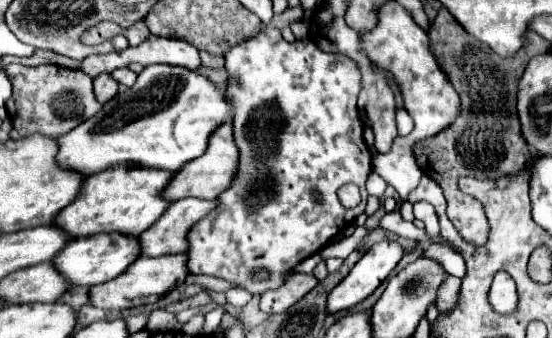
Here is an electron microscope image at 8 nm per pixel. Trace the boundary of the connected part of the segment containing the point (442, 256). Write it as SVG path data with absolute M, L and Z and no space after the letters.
M430 244L430 246L422 252L422 256L440 262L449 274L458 278L462 278L462 276L466 274L464 258L462 258L458 252L454 252L452 248L446 248L446 246L442 246L442 244Z

